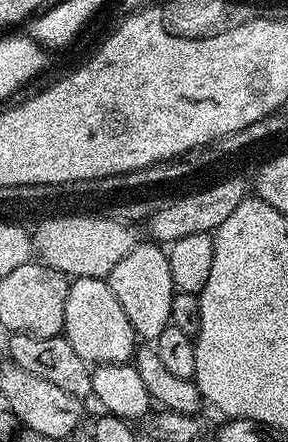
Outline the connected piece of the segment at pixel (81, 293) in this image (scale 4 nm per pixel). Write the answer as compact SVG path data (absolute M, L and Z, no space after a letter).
M79 276L70 283L63 334L67 342L75 346L75 354L79 354L79 358L83 358L93 366L128 364L139 347L137 331L133 329L131 322L127 322L127 314L123 314L119 298L111 294L109 285L104 279Z

